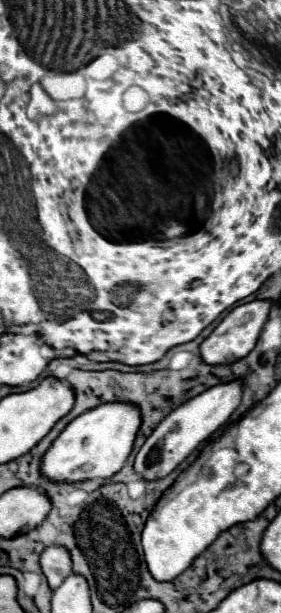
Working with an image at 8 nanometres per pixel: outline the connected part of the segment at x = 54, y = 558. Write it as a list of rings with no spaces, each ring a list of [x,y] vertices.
[[[48,546],[40,556],[40,564],[52,590],[56,590],[64,578],[72,574],[72,558],[68,558],[68,550],[64,550],[64,546]]]

